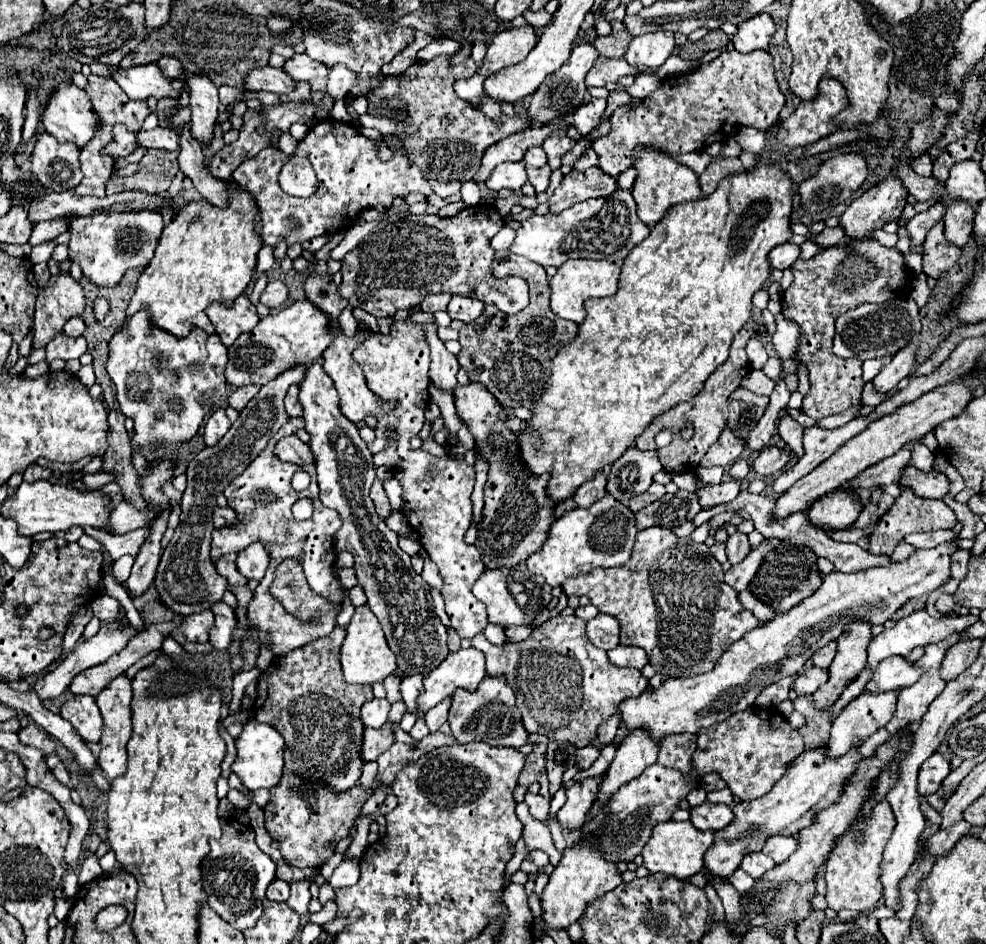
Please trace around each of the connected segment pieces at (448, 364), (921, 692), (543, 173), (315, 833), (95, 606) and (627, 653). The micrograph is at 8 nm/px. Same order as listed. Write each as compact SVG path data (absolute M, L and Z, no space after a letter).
M426 324L426 340L430 344L430 380L446 392L454 392L458 386L456 374L460 370L460 364L454 354L450 354L444 346L444 342L436 334L434 324Z
M966 630L954 632L946 640L938 642L938 644L928 644L926 654L918 660L918 664L922 664L920 668L924 670L924 674L922 674L922 678L916 684L900 690L898 704L896 704L896 716L886 724L886 728L888 728L890 734L896 734L902 728L912 726L914 722L918 722L926 714L926 708L930 706L930 702L948 684L948 682L944 682L940 678L942 660L946 656L948 648L954 646L954 644L958 644L964 634L966 634Z
M542 166L542 168L526 168L528 172L528 182L536 188L536 194L544 192L548 188L548 178L550 178L550 168Z
M284 774L270 792L272 798L264 806L266 830L272 838L280 840L280 852L286 864L298 868L322 866L334 854L334 844L340 838L348 836L350 826L360 814L364 800L372 794L372 790L364 790L360 784L350 788L348 792L334 794L324 784L304 780L294 774Z
M102 594L100 598L96 598L92 602L92 612L100 622L110 622L110 620L116 620L122 616L122 606L116 598Z
M620 644L618 648L608 652L608 658L616 666L630 666L630 668L638 668L638 670L642 670L648 664L646 652L642 648L638 648L638 646Z

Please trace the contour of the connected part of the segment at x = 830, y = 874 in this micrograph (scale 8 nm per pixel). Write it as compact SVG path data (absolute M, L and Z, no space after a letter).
M882 802L874 806L874 812L860 824L860 830L862 830L862 844L856 844L854 834L846 834L836 842L834 852L830 852L826 860L826 870L824 870L824 878L828 884L826 900L828 900L828 906L836 912L844 908L866 912L866 910L872 910L882 898L878 866L882 860L882 850L894 830L894 812L890 810L890 804Z

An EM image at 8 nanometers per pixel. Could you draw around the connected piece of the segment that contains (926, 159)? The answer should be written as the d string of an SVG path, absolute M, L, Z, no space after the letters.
M922 154L912 162L912 170L920 176L932 176L932 158L928 154Z

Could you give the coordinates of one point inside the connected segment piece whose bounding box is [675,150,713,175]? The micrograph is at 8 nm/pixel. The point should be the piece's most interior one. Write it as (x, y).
(698, 160)

